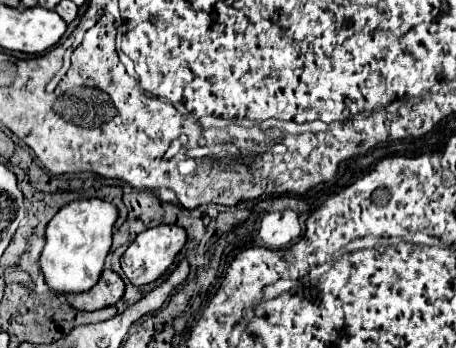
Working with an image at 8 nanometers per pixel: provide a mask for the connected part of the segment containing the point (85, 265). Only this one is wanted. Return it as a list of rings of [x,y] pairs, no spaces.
[[[99,198],[73,200],[65,204],[47,224],[47,242],[41,252],[41,270],[45,274],[45,282],[55,292],[85,292],[95,286],[99,274],[103,272],[105,256],[111,250],[111,230],[117,222],[119,210]]]

